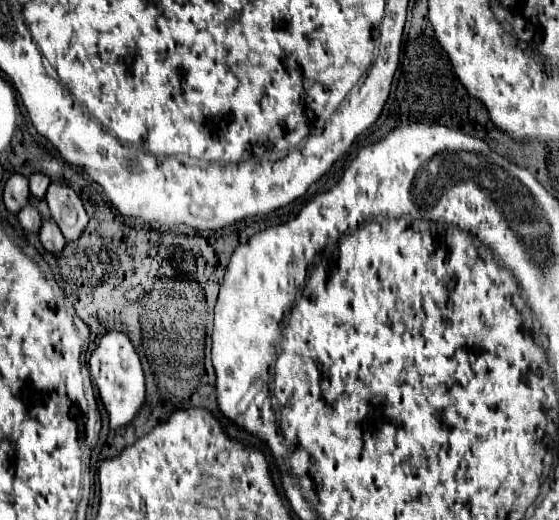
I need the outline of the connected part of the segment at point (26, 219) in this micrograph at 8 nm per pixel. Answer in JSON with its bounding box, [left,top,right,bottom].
[19,205,41,233]

